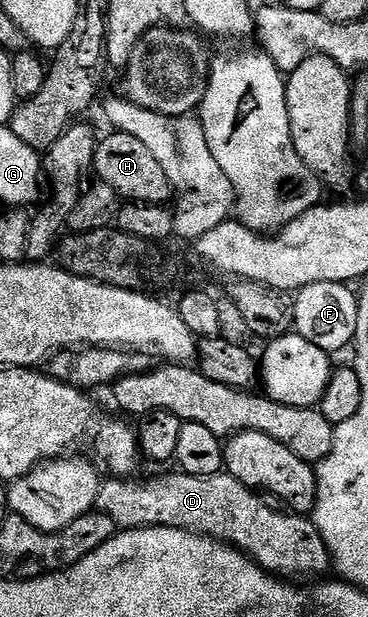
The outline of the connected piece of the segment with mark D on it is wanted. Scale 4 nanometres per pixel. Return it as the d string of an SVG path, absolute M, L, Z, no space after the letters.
M181 470L173 471L167 476L154 476L151 480L103 479L98 491L97 511L108 514L114 525L122 530L179 528L211 536L216 542L237 548L263 570L279 578L322 578L329 573L326 571L331 571L330 551L313 519L281 507L273 508L269 499L244 486L244 482L225 470L211 476L189 476Z

